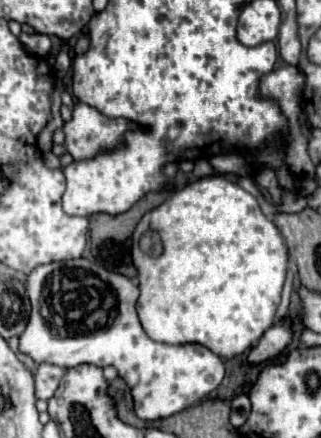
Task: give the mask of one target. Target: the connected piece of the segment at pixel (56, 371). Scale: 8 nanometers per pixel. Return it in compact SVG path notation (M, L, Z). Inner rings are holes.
M38 364L38 370L34 374L34 380L36 380L36 398L40 400L50 400L50 396L54 396L58 384L60 384L60 378L64 376L64 368L60 366L54 366L54 364Z

